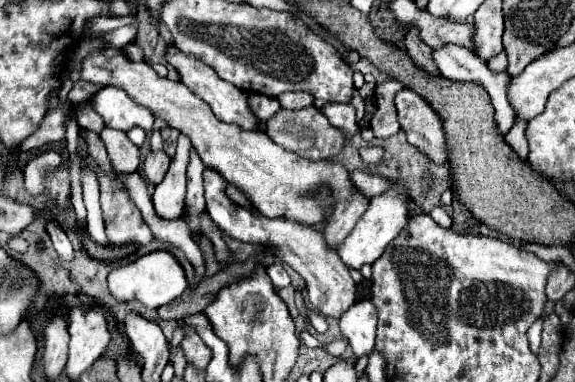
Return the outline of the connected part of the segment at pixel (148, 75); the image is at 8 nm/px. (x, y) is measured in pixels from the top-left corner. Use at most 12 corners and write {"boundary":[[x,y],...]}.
{"boundary":[[122,47],[86,55],[80,81],[120,87],[188,135],[268,217],[324,223],[304,197],[352,181],[260,131],[218,121],[186,85]]}

